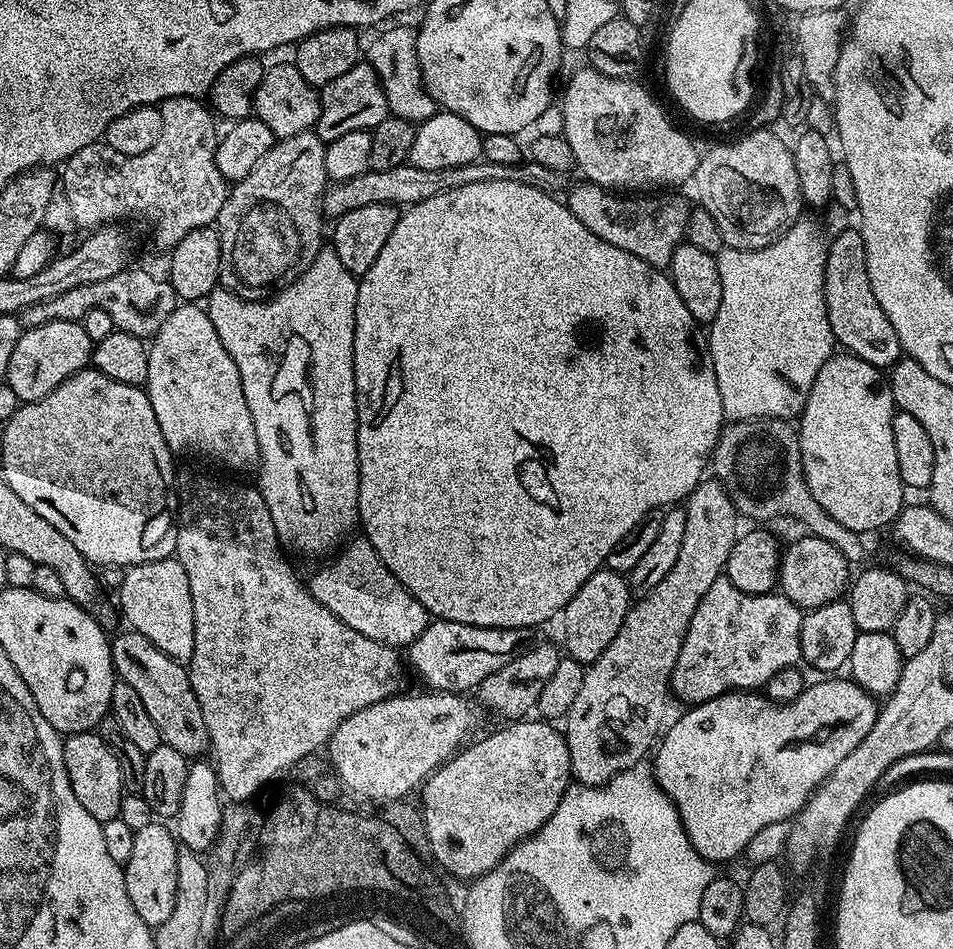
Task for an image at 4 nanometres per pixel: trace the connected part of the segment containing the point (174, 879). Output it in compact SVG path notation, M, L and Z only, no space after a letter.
M153 822L142 826L134 834L134 847L130 854L130 862L122 865L126 894L130 894L130 902L134 902L134 910L138 910L138 918L155 930L174 911L174 898L178 894L178 854L181 845L178 843L173 829L164 822Z

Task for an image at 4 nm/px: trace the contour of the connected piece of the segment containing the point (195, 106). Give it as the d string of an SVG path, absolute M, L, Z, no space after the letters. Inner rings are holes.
M188 96L166 98L158 107L162 114L162 138L158 138L146 154L127 156L109 151L108 156L103 156L97 150L83 148L67 160L64 176L62 172L62 192L64 188L72 220L78 227L95 230L109 222L124 222L127 216L149 216L156 223L157 246L171 250L190 230L207 228L215 221L230 191L229 181L222 178L216 165L217 117L207 103Z

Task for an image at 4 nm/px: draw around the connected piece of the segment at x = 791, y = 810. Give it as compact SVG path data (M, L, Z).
M824 678L821 679L824 680L821 684L809 683L804 692L798 694L798 698L794 698L794 702L789 704L776 704L756 690L723 692L718 698L689 707L685 711L688 712L685 716L680 716L673 724L671 721L667 725L666 731L663 733L662 739L654 752L654 757L656 756L654 775L660 789L674 802L682 826L686 830L694 850L698 850L698 854L703 860L713 862L732 860L739 852L741 855L747 849L748 843L754 838L754 834L758 834L758 830L763 830L764 827L770 826L774 822L791 821L799 813L800 809L808 803L812 793L824 783L824 779L838 766L838 762L842 762L842 758L846 758L846 754L850 754L850 750L854 750L854 746L858 746L858 742L862 742L862 738L866 738L866 734L870 734L878 711L877 697L867 692L866 689L860 688L851 678L845 678L845 680L836 679L840 678Z

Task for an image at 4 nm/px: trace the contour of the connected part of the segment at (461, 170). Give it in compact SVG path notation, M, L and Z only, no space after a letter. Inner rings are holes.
M483 158L475 160L466 166L446 166L446 170L422 170L418 166L407 162L394 166L394 170L371 170L358 174L358 178L350 178L333 183L324 193L322 212L325 217L335 218L346 214L350 210L358 210L358 206L374 206L375 204L395 204L397 206L411 206L418 202L426 202L426 198L434 198L434 194L446 194L446 190L458 190L462 186L471 186L474 182L490 182L491 180L513 180L522 182L526 186L534 186L543 192L559 193L559 188L565 187L565 173L558 170L546 170L546 166L538 166L531 162L521 162L510 166L498 166L494 162Z

